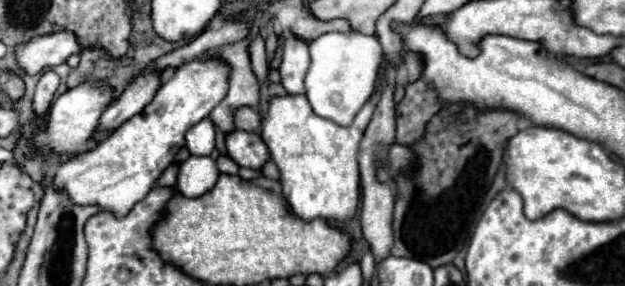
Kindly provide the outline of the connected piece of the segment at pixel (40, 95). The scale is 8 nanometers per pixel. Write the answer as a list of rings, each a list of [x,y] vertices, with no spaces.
[[[46,71],[42,75],[42,79],[38,81],[38,87],[36,87],[36,93],[34,93],[34,111],[40,119],[46,117],[58,85],[60,85],[60,79],[54,71]]]

